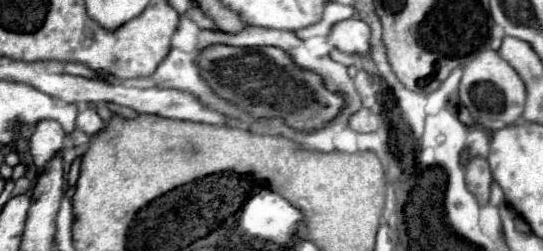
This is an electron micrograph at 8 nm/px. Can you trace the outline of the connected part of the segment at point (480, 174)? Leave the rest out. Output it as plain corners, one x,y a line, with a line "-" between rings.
474,157
466,163
466,187
468,191
478,199
480,205
488,203
490,187
492,187
492,175
488,169
488,163
482,157

